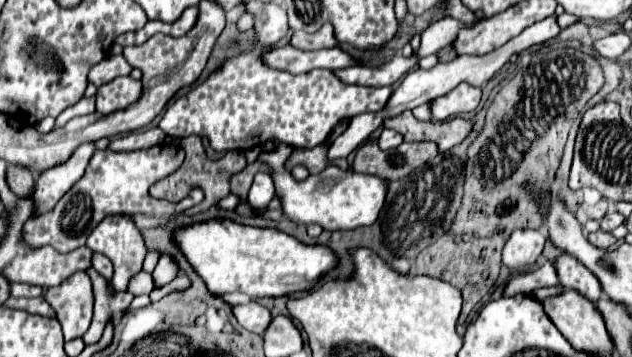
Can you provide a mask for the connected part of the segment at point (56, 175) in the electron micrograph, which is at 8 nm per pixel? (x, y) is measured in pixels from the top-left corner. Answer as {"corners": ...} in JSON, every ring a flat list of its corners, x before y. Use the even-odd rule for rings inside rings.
{"corners":[[91,142,81,144,65,164,53,166,39,174,35,194,33,194,33,200,39,204,37,214,51,210,59,202,59,198,83,176,85,166,93,156,93,152,95,146]]}

